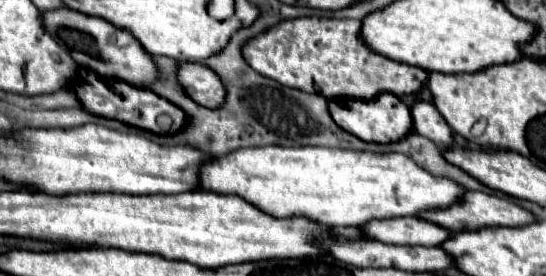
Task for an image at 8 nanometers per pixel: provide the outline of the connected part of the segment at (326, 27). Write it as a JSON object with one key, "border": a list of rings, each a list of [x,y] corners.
{"border":[[[296,17],[258,33],[242,45],[244,61],[260,75],[278,81],[284,87],[306,93],[320,93],[328,99],[372,99],[384,91],[394,95],[416,93],[428,79],[420,67],[392,61],[370,51],[358,37],[360,21],[356,19],[326,19],[326,17]]]}

